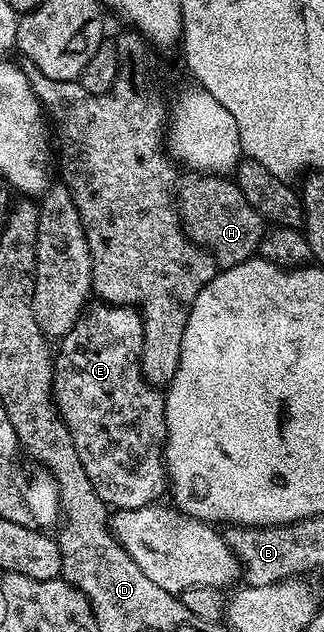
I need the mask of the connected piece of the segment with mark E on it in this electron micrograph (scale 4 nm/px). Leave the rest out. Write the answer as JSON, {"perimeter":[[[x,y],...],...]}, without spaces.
{"perimeter":[[[104,302],[94,303],[82,311],[77,320],[77,325],[60,337],[61,353],[56,353],[53,361],[53,403],[57,405],[57,413],[63,418],[67,430],[71,434],[71,442],[75,450],[79,450],[79,462],[83,462],[83,470],[87,470],[87,478],[91,478],[91,486],[99,494],[99,498],[110,509],[139,508],[152,505],[160,501],[161,495],[167,492],[167,473],[165,471],[165,435],[167,434],[167,422],[165,421],[165,392],[156,384],[149,384],[141,369],[141,351],[143,350],[143,322],[141,313],[135,308],[120,304],[107,304]]]}

